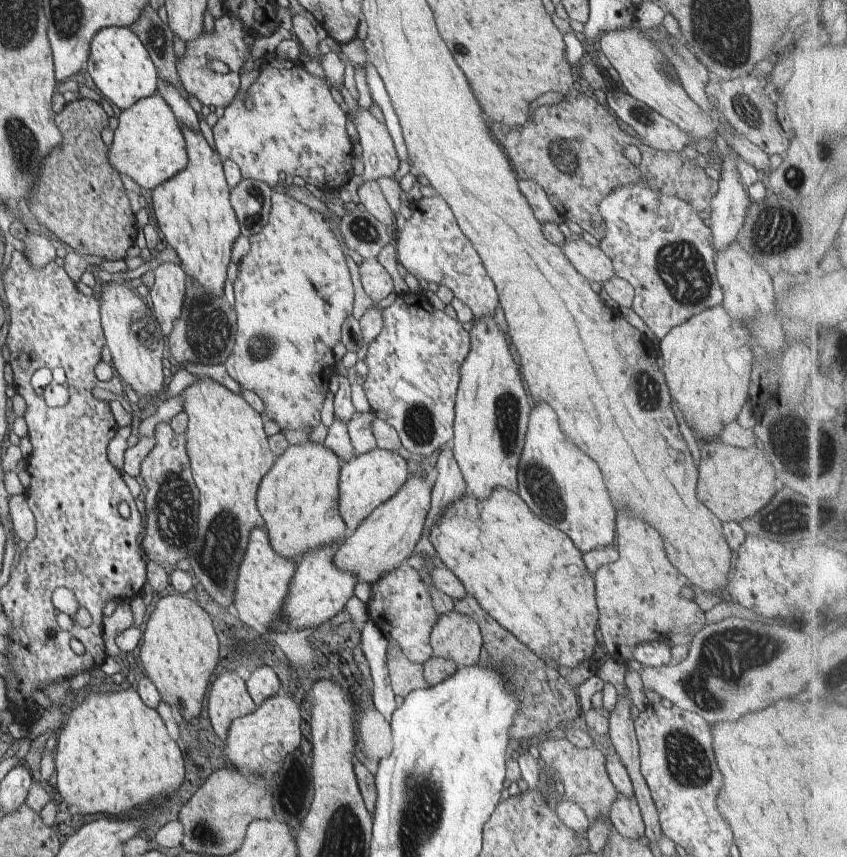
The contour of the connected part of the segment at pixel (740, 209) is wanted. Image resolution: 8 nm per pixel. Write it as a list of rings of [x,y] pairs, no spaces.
[[[722,157],[722,172],[719,190],[710,202],[710,232],[712,248],[717,255],[724,246],[736,240],[744,225],[746,210],[751,204],[748,191],[740,182],[738,168],[730,157]]]

